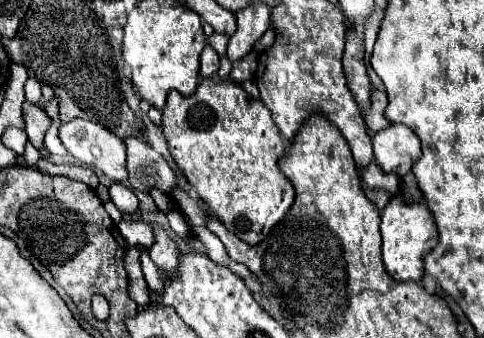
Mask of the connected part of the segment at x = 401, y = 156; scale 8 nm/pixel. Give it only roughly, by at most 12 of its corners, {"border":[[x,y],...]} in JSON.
{"border":[[408,126],[374,134],[376,164],[400,178],[420,154]]}

